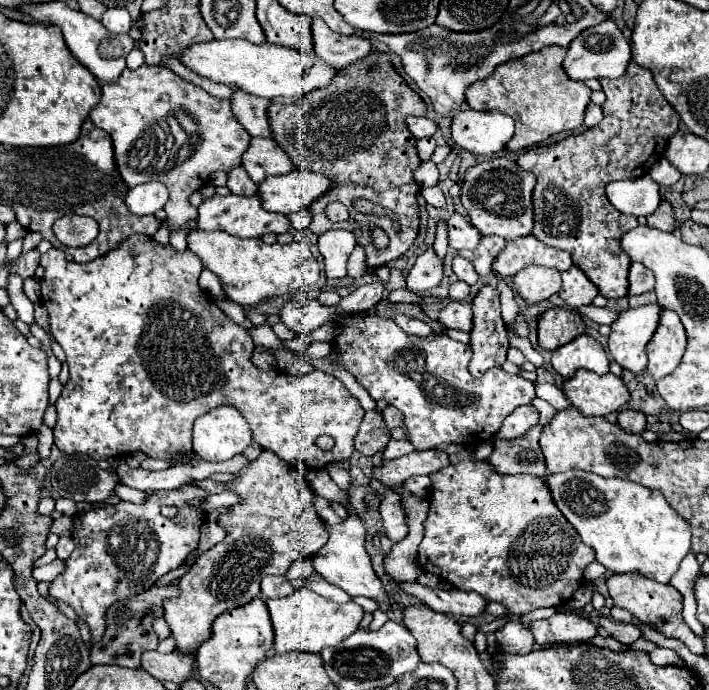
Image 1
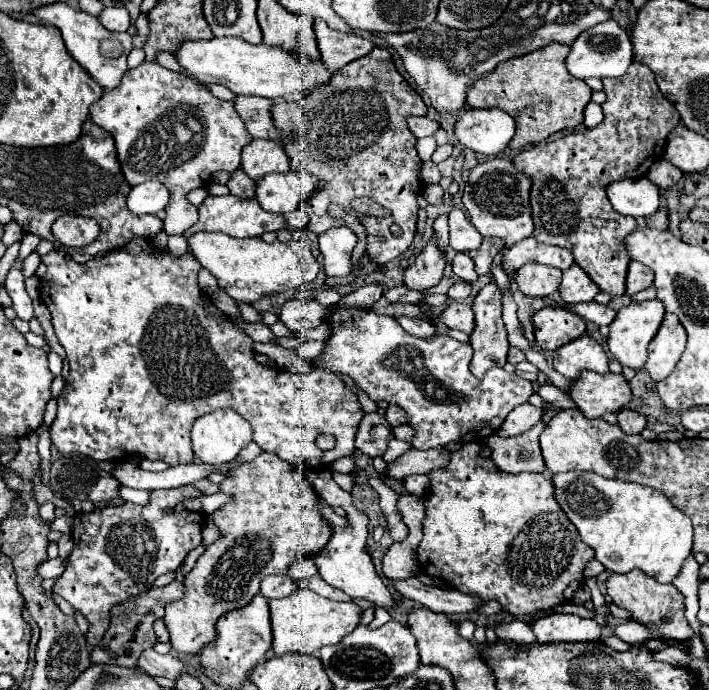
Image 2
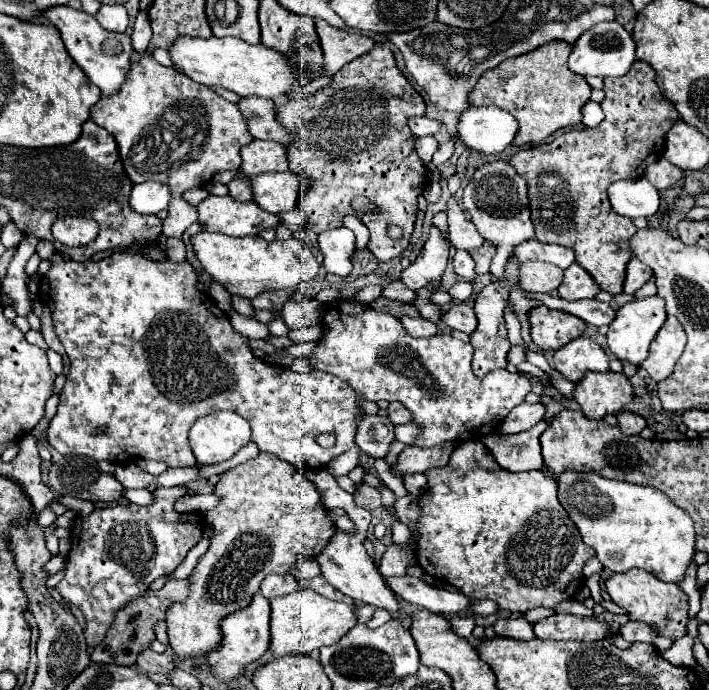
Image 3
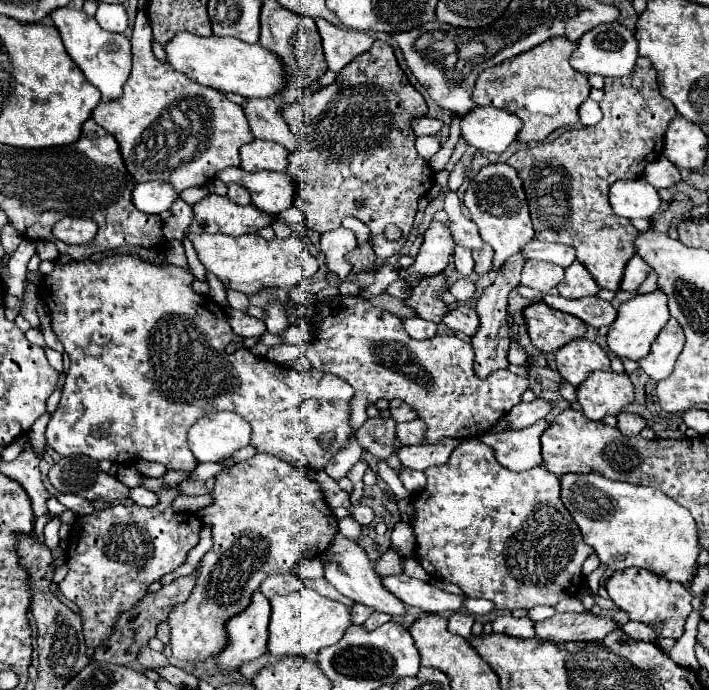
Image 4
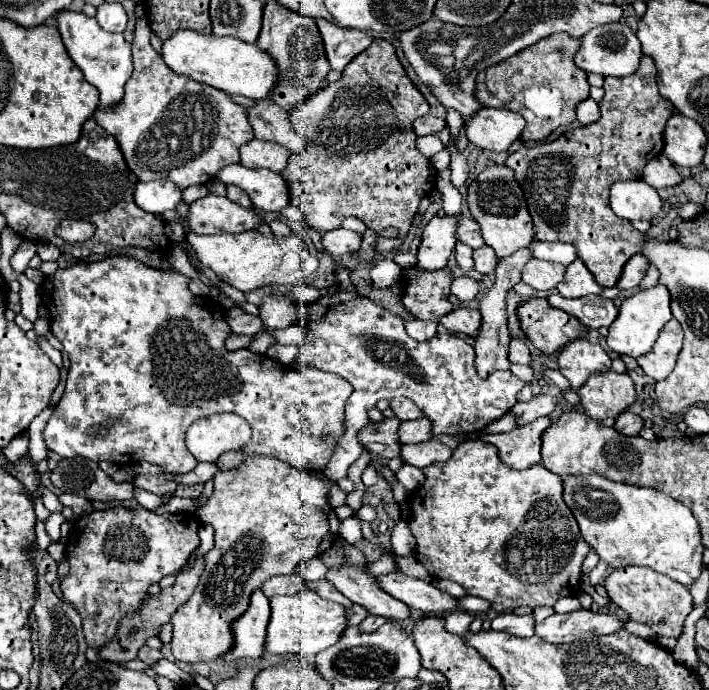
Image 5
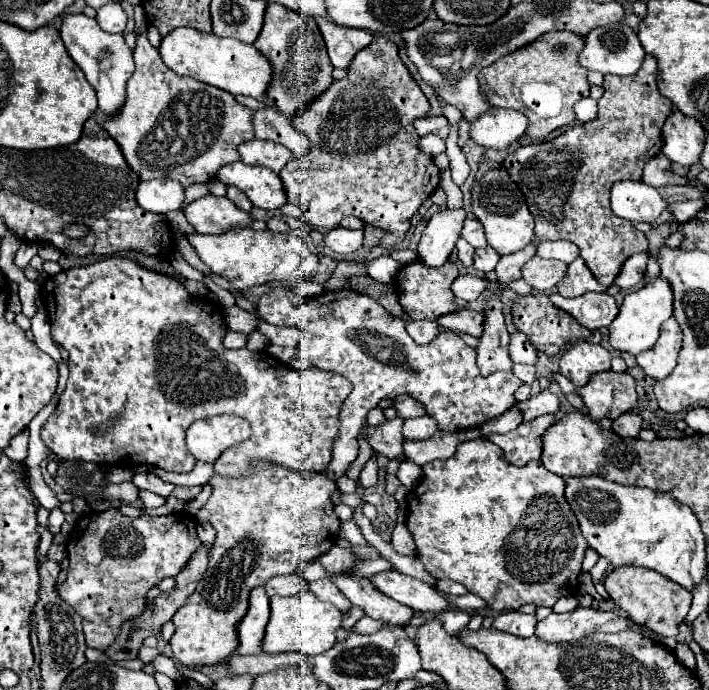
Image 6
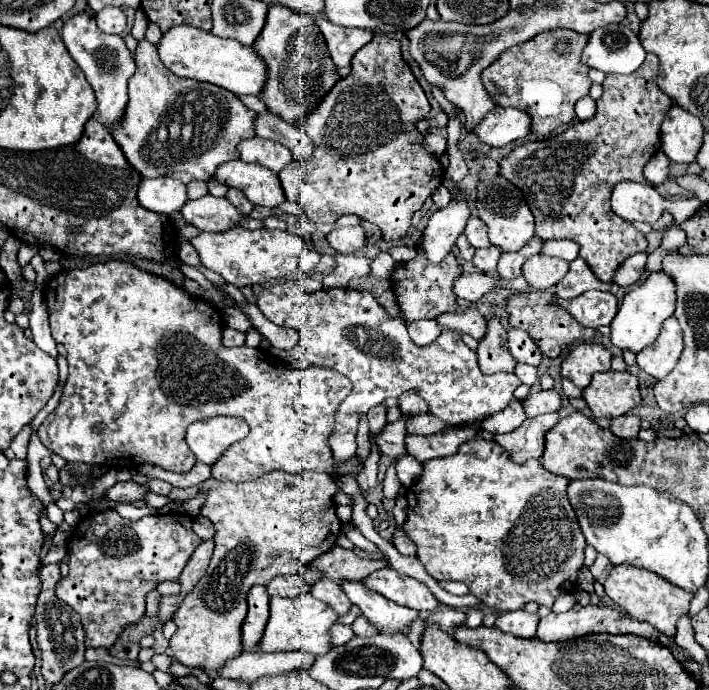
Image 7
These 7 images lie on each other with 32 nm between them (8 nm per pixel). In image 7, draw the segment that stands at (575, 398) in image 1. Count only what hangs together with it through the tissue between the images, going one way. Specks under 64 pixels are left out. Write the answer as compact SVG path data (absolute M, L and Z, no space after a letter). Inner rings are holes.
M598 372L584 388L592 418L618 418L640 404L638 380L630 372Z

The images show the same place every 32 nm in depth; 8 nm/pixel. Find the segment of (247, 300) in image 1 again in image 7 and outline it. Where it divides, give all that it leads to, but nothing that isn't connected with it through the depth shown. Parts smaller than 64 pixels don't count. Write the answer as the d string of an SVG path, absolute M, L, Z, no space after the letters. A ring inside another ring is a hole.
M236 226L228 232L210 234L202 232L190 240L190 244L196 248L200 262L220 274L226 282L234 284L236 288L246 288L254 284L264 284L268 280L280 280L280 278L298 278L302 274L312 274L320 254L308 250L308 246L302 242L302 238L282 232L282 230L248 230L242 226Z

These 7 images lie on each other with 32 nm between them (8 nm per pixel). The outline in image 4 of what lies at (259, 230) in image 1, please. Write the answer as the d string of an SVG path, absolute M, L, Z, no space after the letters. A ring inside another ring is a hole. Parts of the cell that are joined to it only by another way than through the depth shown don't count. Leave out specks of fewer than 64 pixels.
M210 194L198 204L194 204L194 222L188 228L188 234L256 234L266 226L272 226L276 218L272 214L260 212L254 204L240 206L226 196ZM187 235L184 236L184 239L182 240L182 243L185 248L186 257L188 260L188 264L193 271L192 273L196 278L200 281L207 281L206 279L206 269L202 265L202 263L199 261L197 257L197 253L193 248L193 245L191 244L190 240L188 239Z

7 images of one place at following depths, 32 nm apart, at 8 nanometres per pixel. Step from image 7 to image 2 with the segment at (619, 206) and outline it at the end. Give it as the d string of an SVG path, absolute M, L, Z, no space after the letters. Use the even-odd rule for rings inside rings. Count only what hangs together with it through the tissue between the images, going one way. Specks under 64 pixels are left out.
M648 176L612 182L606 192L614 210L624 216L650 216L660 206L658 186Z

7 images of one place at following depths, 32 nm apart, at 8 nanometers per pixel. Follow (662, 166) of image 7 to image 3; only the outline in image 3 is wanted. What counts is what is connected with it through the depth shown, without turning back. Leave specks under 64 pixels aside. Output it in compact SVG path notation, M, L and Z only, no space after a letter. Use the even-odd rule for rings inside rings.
M662 158L654 164L650 164L650 168L646 170L646 178L652 180L652 184L658 190L666 190L666 188L670 188L682 180L682 170L672 166L666 158Z

